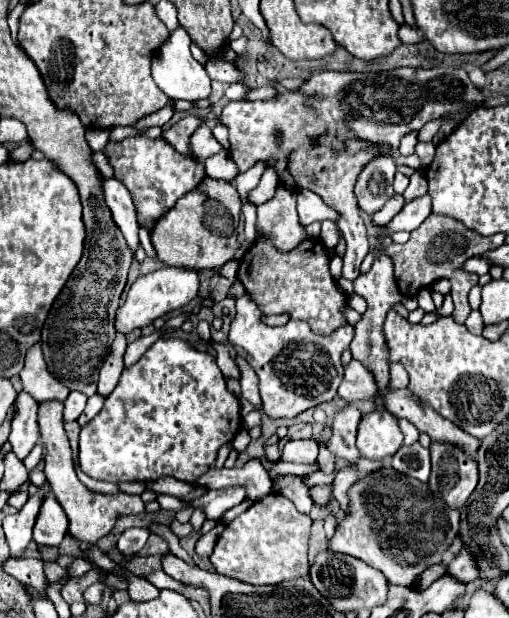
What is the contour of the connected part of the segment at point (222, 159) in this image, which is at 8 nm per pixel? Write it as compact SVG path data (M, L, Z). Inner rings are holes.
M226 150L210 156L206 162L206 176L212 176L212 178L224 178L224 180L234 180L240 172L238 172L238 166L234 164L234 160L230 158L230 154Z

